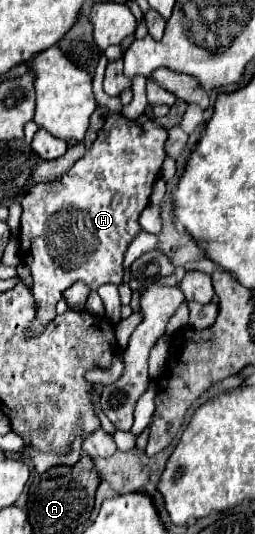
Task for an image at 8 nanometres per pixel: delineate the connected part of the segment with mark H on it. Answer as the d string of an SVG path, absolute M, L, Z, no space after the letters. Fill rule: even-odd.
M112 113L104 123L104 129L100 129L92 149L82 159L78 159L74 167L62 175L62 179L34 185L30 193L22 199L24 213L20 219L20 237L28 237L30 247L22 247L20 255L24 257L24 263L28 263L32 269L32 293L38 305L31 336L41 334L48 324L52 323L52 319L56 317L56 303L60 301L62 293L76 281L88 283L90 289L98 289L104 283L122 283L124 253L136 233L140 233L138 217L148 207L152 185L166 157L166 139L166 127L156 125L146 115L126 119L120 113Z

